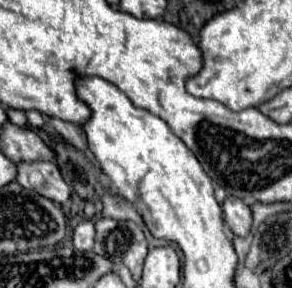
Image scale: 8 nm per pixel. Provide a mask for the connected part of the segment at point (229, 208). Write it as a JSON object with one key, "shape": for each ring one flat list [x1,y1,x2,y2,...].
{"shape":[[229,195,221,207,223,207,225,223,229,225,233,235,245,237,251,229,251,209,239,197,233,197,233,195]]}

